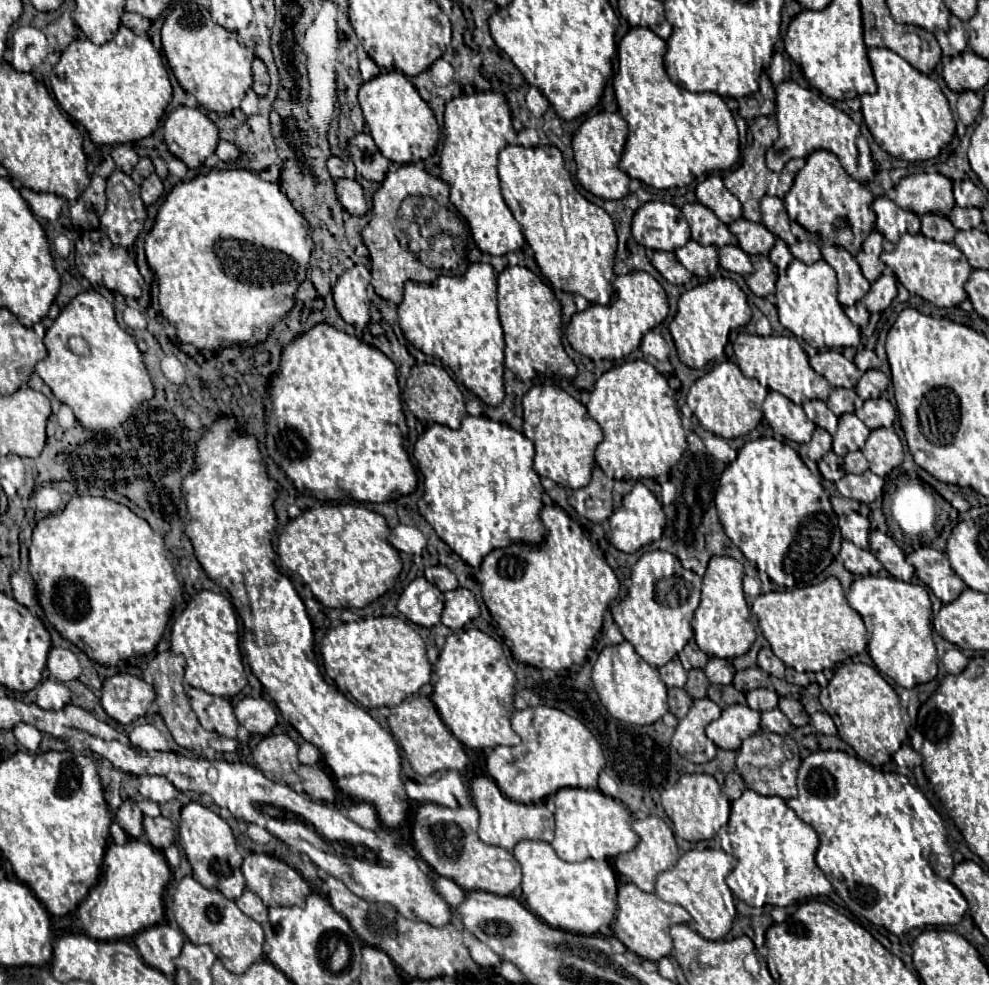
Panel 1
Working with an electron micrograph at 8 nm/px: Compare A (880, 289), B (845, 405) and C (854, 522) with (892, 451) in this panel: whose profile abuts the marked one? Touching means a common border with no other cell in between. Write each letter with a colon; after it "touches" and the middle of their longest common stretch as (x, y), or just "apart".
A: apart
B: apart
C: apart

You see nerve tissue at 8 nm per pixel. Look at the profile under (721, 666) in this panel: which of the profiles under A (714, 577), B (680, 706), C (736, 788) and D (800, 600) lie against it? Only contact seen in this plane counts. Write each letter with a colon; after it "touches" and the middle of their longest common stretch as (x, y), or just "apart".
A: touches (720, 658)
B: apart
C: apart
D: apart

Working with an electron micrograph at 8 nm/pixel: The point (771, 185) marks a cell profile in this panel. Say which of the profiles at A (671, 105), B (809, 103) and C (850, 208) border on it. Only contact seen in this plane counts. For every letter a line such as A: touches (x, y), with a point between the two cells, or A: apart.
A: touches (736, 163)
B: touches (772, 145)
C: touches (794, 178)

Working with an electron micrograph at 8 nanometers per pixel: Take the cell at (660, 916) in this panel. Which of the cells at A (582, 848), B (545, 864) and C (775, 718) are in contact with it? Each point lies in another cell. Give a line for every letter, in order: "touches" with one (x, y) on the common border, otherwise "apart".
A: apart
B: touches (616, 904)
C: apart

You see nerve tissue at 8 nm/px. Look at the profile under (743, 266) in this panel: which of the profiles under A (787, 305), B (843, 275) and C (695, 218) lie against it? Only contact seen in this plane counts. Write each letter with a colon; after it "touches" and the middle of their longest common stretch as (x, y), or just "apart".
A: apart
B: apart
C: touches (727, 244)

